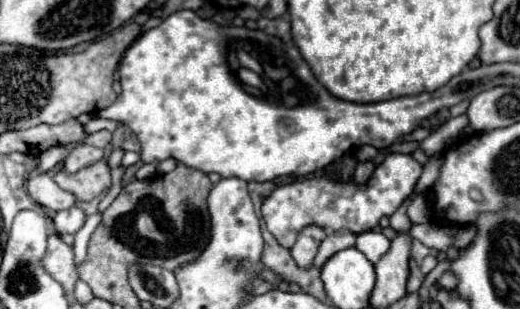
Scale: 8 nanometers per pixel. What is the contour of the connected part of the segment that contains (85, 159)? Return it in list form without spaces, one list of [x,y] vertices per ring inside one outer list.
[[[78,145],[72,149],[72,153],[66,157],[64,161],[64,169],[68,173],[76,173],[78,169],[82,167],[88,167],[92,163],[96,163],[98,159],[104,157],[104,151],[98,149],[98,147],[92,147],[92,145]]]

